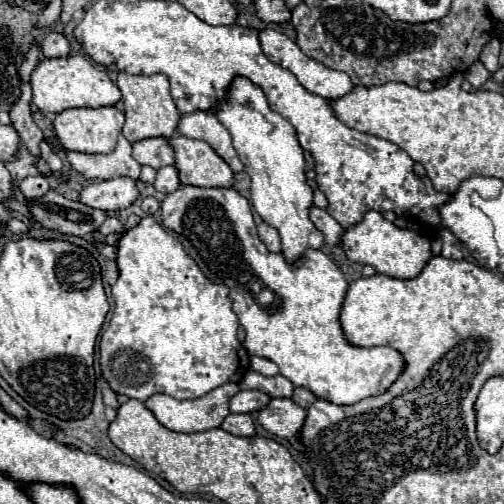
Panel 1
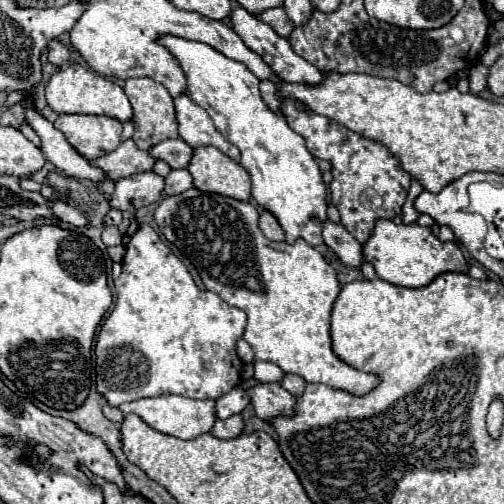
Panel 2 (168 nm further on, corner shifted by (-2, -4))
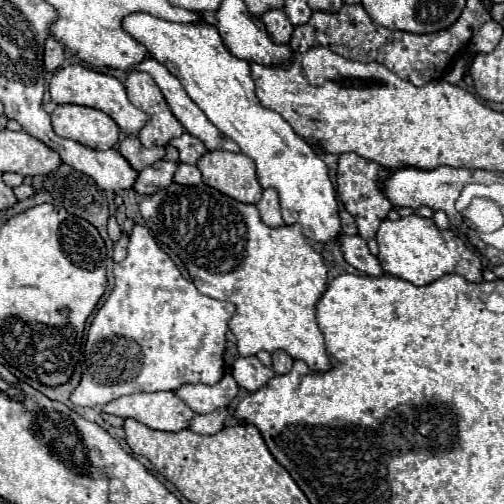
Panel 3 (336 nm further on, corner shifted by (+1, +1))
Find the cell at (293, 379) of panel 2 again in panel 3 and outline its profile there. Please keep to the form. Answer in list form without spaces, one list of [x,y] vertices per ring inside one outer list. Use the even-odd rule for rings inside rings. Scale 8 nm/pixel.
[[[275,350],[271,356],[273,356],[273,370],[275,370],[275,374],[287,374],[291,370],[293,358],[287,352]]]

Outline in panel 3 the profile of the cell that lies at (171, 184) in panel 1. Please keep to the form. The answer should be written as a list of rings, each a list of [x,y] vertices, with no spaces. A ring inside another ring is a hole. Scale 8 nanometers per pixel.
[[[181,164],[175,172],[175,178],[173,178],[177,184],[189,184],[189,186],[197,186],[203,182],[203,176],[199,172],[197,166],[193,164]]]

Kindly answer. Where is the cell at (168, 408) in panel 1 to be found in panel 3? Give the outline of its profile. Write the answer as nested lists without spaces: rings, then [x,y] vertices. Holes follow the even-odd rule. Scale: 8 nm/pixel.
[[[137,392],[129,396],[121,396],[101,408],[107,414],[133,418],[153,430],[179,432],[187,428],[191,416],[191,408],[183,404],[175,392]]]

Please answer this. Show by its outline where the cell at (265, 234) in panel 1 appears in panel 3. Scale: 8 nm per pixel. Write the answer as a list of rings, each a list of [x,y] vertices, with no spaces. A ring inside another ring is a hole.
[[[265,188],[261,200],[257,202],[257,208],[261,212],[261,220],[267,226],[281,226],[283,218],[281,218],[281,206],[279,206],[279,196],[273,188]]]

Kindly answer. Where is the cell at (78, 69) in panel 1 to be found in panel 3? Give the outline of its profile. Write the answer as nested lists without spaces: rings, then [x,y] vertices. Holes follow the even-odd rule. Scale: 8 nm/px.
[[[71,64],[71,66],[55,70],[49,90],[51,90],[51,100],[55,104],[81,104],[81,106],[91,106],[95,110],[101,110],[107,116],[111,116],[115,120],[115,124],[121,128],[121,132],[125,132],[125,134],[137,134],[149,122],[149,114],[145,114],[143,110],[135,108],[129,102],[129,98],[125,94],[125,86],[117,78],[95,72],[81,64]]]

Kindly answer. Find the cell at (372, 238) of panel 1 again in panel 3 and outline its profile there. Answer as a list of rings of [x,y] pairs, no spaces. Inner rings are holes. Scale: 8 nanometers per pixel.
[[[407,216],[399,220],[383,220],[377,232],[379,242],[379,262],[383,270],[391,276],[403,278],[415,286],[425,286],[435,282],[445,274],[461,274],[467,282],[483,282],[481,258],[461,242],[453,230],[439,230],[431,218]]]

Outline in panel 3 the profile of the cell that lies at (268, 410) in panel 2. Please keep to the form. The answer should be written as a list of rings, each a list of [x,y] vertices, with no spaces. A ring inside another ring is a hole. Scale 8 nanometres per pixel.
[[[237,356],[235,362],[233,362],[233,368],[231,368],[231,374],[233,374],[235,382],[241,388],[249,390],[249,392],[259,390],[261,386],[267,384],[269,378],[275,376],[275,372],[271,368],[263,366],[257,360],[257,356],[247,356],[247,358],[245,356]]]

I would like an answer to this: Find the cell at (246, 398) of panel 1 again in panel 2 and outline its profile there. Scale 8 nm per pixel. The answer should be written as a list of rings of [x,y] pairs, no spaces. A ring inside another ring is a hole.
[[[234,387],[230,393],[216,399],[216,415],[218,415],[218,419],[228,419],[236,413],[242,413],[248,403],[250,403],[248,391],[240,389],[240,387]]]

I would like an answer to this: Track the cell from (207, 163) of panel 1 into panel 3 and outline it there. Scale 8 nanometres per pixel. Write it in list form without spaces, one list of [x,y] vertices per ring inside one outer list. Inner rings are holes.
[[[225,150],[207,152],[199,160],[203,182],[239,202],[257,204],[263,188],[255,174],[255,162],[245,154],[233,154]]]

